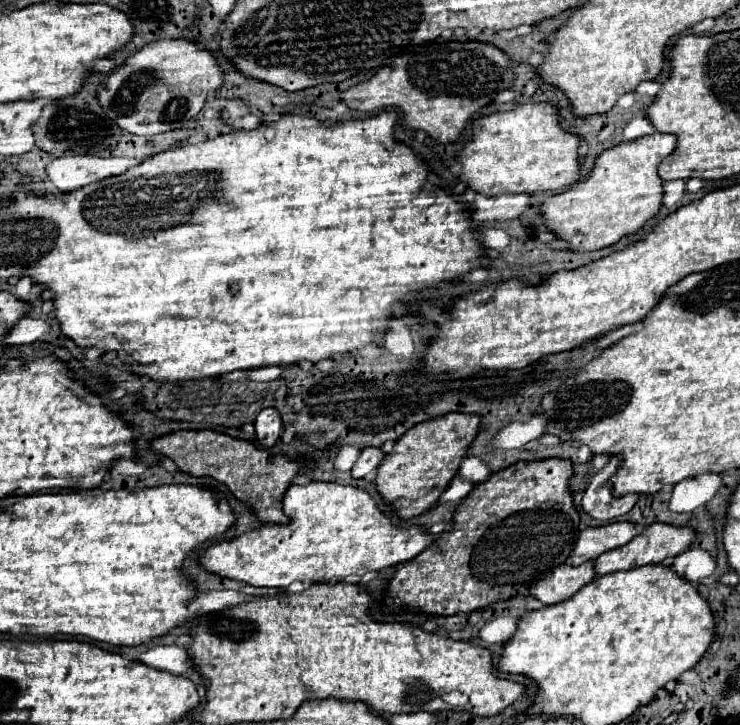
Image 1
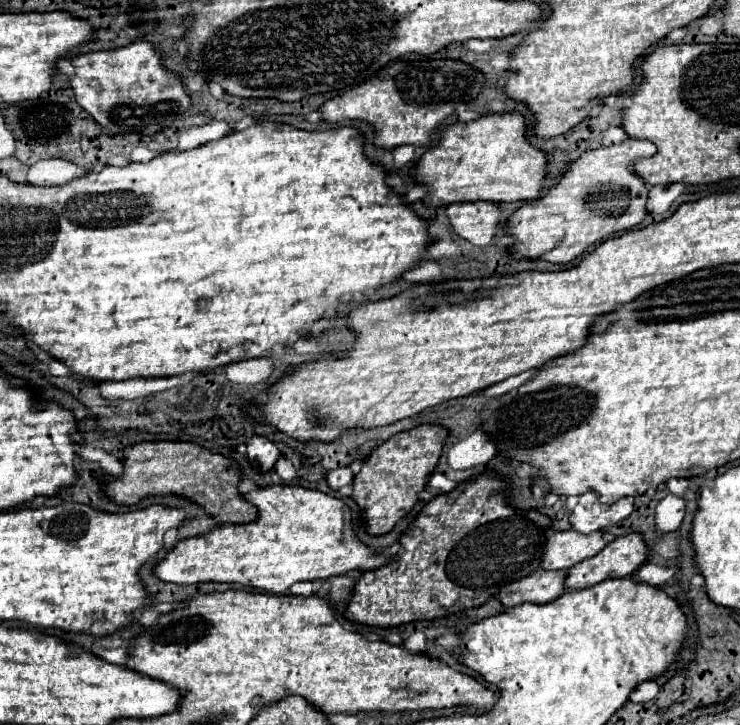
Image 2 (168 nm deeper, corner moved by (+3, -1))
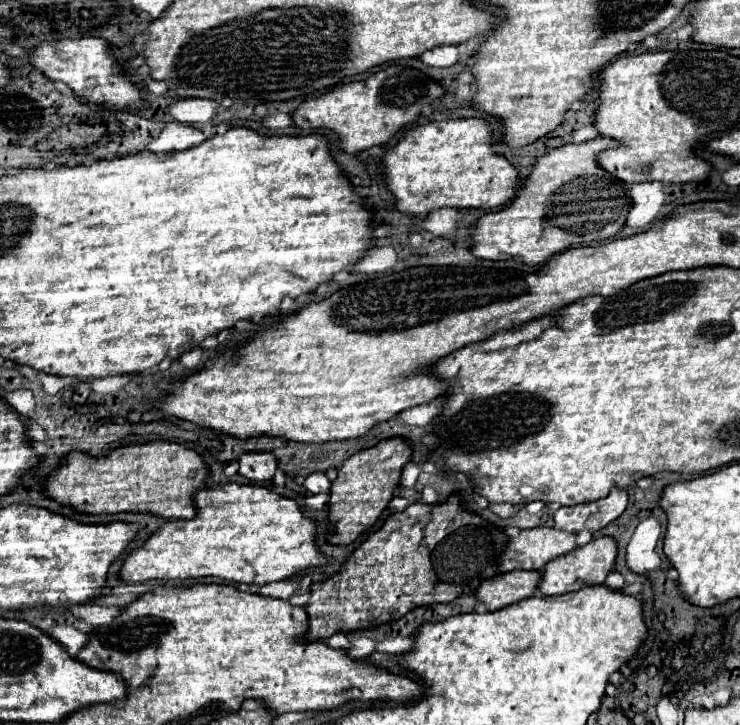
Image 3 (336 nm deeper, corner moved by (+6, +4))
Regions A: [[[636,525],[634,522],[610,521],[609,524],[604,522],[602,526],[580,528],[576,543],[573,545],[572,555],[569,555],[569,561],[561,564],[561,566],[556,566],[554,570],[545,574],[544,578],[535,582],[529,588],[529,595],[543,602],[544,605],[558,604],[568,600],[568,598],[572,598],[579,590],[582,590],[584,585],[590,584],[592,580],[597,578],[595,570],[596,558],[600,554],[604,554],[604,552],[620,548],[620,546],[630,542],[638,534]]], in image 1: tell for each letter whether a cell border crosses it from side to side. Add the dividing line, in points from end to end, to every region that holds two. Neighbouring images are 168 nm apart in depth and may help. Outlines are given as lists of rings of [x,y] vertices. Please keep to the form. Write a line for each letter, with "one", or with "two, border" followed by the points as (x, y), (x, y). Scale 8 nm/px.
A: two, border (594, 561), (588, 560), (578, 565), (568, 563)

